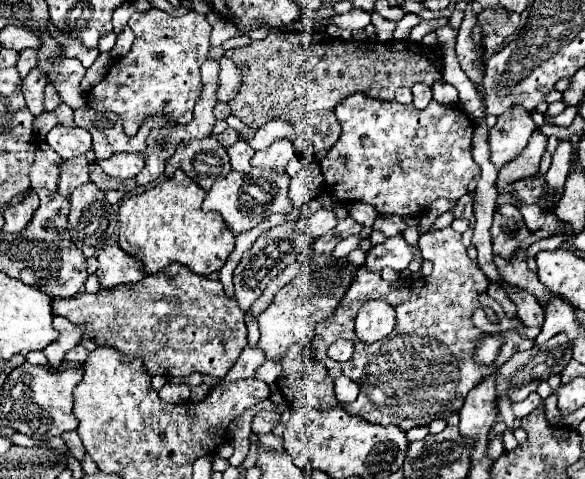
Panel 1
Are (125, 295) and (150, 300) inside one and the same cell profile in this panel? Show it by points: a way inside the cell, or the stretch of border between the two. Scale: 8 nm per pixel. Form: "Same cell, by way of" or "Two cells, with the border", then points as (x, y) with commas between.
Same cell, by way of (137, 306)

